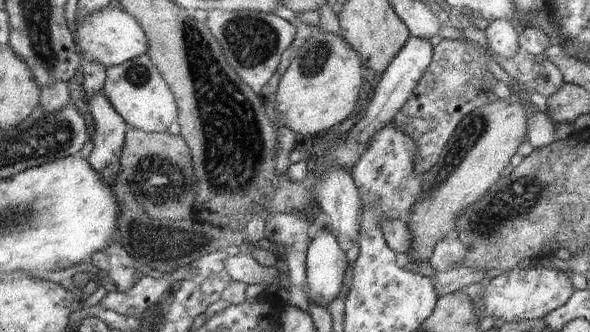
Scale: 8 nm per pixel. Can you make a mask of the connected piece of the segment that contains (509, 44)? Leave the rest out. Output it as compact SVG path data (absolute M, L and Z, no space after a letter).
M497 19L483 30L487 40L487 51L493 52L497 58L517 58L522 54L518 42L520 32L508 19Z

